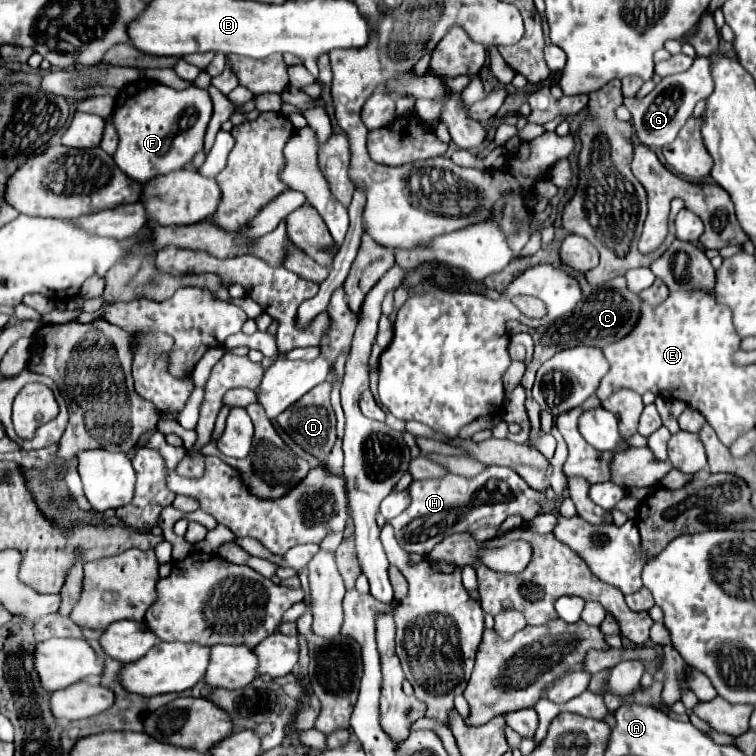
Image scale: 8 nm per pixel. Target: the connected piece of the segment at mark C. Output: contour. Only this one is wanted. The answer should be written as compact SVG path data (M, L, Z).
M578 273L578 283L580 283L580 289L582 289L582 301L578 303L578 307L574 307L574 311L570 315L546 325L546 327L538 327L538 329L528 331L534 339L534 357L526 365L526 373L524 373L522 383L520 383L526 391L532 389L536 369L544 361L548 361L554 353L558 353L562 349L576 347L576 345L588 345L588 347L602 349L602 347L614 343L616 339L626 337L632 331L634 323L638 323L640 297L634 295L632 291L628 291L624 277L616 277L616 279L612 279L610 283L602 285L602 287L592 287L584 279L584 275Z

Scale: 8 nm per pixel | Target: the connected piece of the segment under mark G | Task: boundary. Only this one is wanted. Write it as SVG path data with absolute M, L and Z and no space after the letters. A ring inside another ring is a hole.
M694 57L694 63L686 73L664 77L644 99L634 99L634 103L630 103L628 109L632 113L632 125L636 131L636 139L650 149L660 149L672 143L680 127L692 115L694 105L706 99L710 91L714 91L714 79L710 75L710 59Z

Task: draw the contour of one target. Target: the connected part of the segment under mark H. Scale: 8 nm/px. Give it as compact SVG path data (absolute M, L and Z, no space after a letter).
M488 467L476 477L460 477L448 473L442 479L422 479L410 485L410 507L390 521L400 547L408 553L428 555L444 537L480 527L500 527L510 515L520 515L524 521L544 513L550 499L542 491L534 491L510 467Z

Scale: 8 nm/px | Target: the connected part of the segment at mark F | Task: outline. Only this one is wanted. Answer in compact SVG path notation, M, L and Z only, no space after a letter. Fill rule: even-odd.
M146 81L139 91L135 84L130 84L119 94L116 109L110 115L110 123L114 123L120 137L120 149L114 153L114 161L130 179L138 183L178 171L202 151L210 117L212 101L206 89L188 87L176 91L162 83ZM131 95L134 97L126 99Z

